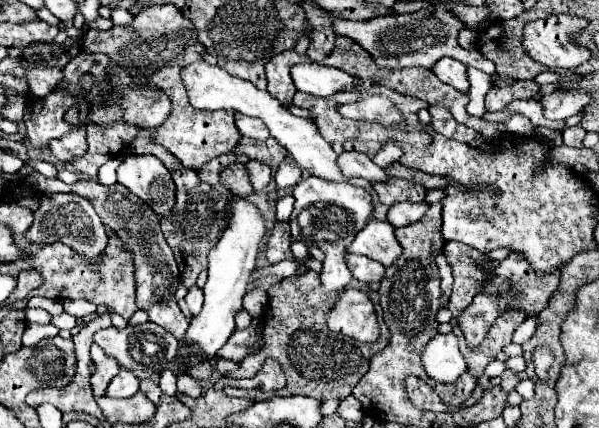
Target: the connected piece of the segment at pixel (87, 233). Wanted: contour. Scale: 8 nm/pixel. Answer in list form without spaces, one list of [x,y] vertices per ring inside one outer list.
[[[54,193],[54,195],[40,195],[40,209],[34,213],[34,223],[28,231],[28,241],[44,243],[44,241],[60,241],[68,245],[72,251],[88,259],[92,265],[98,265],[104,249],[108,245],[106,227],[96,215],[90,201],[76,193]]]

